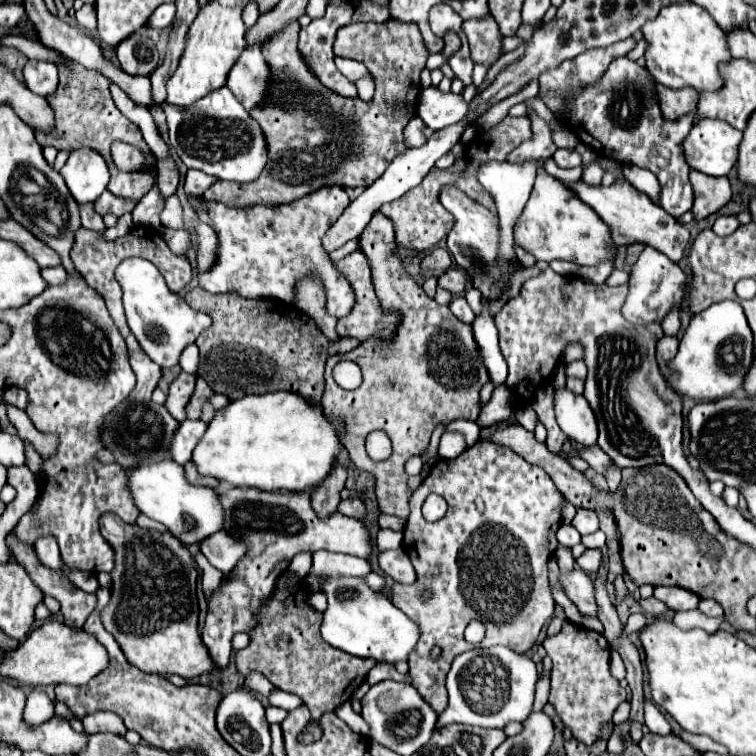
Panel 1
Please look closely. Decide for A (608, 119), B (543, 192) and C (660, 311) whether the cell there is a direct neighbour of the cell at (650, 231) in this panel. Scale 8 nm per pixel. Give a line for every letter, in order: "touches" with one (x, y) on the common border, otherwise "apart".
A: touches (667, 212)
B: touches (593, 210)
C: touches (662, 252)

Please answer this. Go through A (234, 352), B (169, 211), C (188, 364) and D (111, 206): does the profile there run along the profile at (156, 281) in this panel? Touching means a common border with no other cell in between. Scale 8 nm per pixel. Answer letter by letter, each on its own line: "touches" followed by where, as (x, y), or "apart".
A: touches (203, 312)
B: apart
C: touches (183, 351)
D: apart

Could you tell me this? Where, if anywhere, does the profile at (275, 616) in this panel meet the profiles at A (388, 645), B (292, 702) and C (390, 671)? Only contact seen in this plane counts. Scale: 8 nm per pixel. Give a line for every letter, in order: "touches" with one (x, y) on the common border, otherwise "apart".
A: touches (339, 648)
B: touches (290, 692)
C: touches (369, 671)

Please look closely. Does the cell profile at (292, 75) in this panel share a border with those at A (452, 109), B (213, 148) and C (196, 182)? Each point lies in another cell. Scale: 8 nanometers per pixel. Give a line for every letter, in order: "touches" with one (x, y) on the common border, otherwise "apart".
A: touches (417, 101)
B: touches (267, 154)
C: touches (209, 187)

